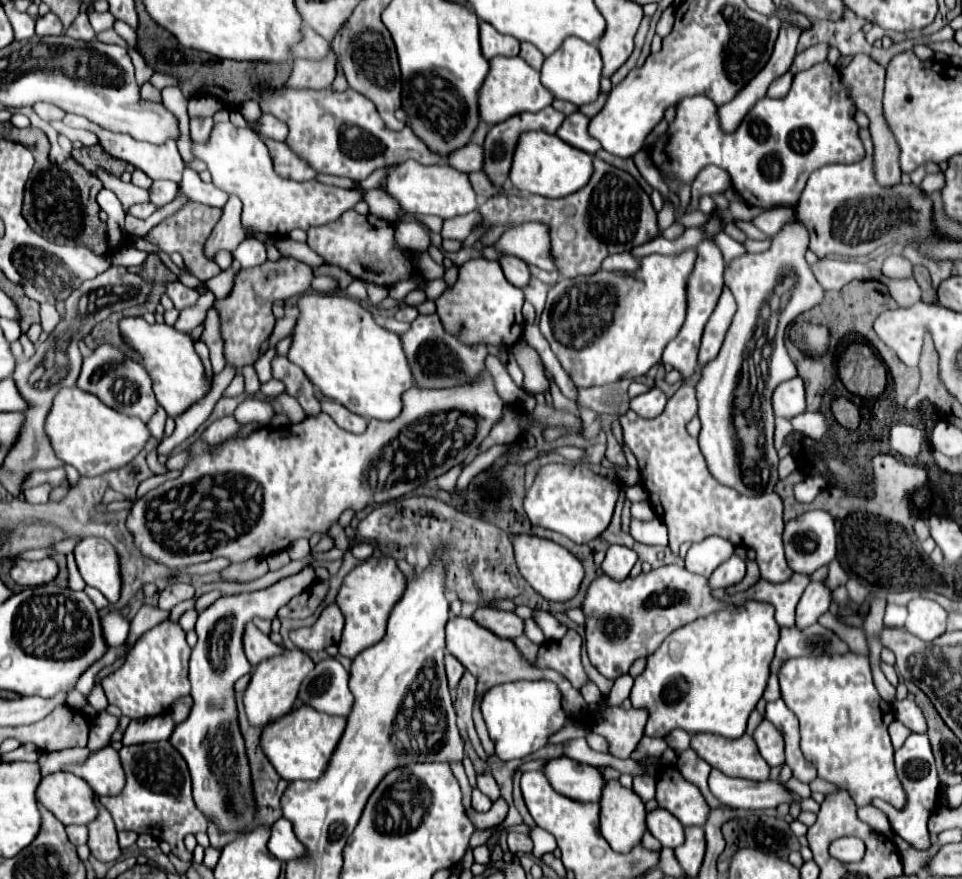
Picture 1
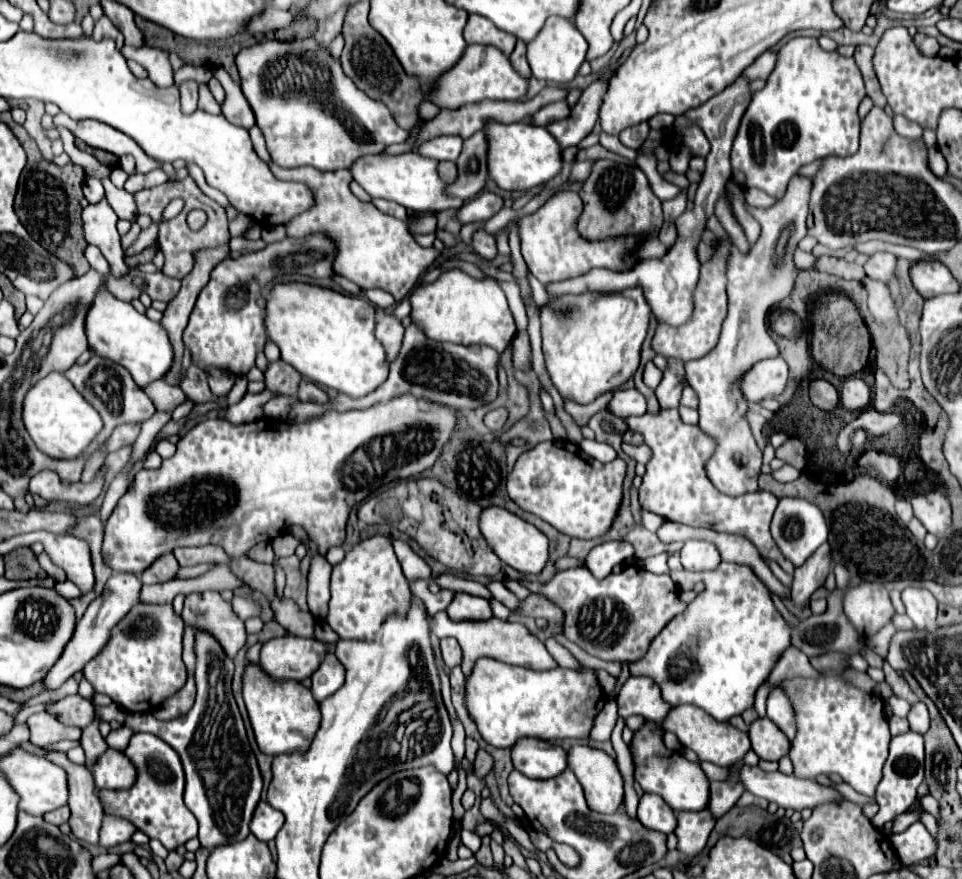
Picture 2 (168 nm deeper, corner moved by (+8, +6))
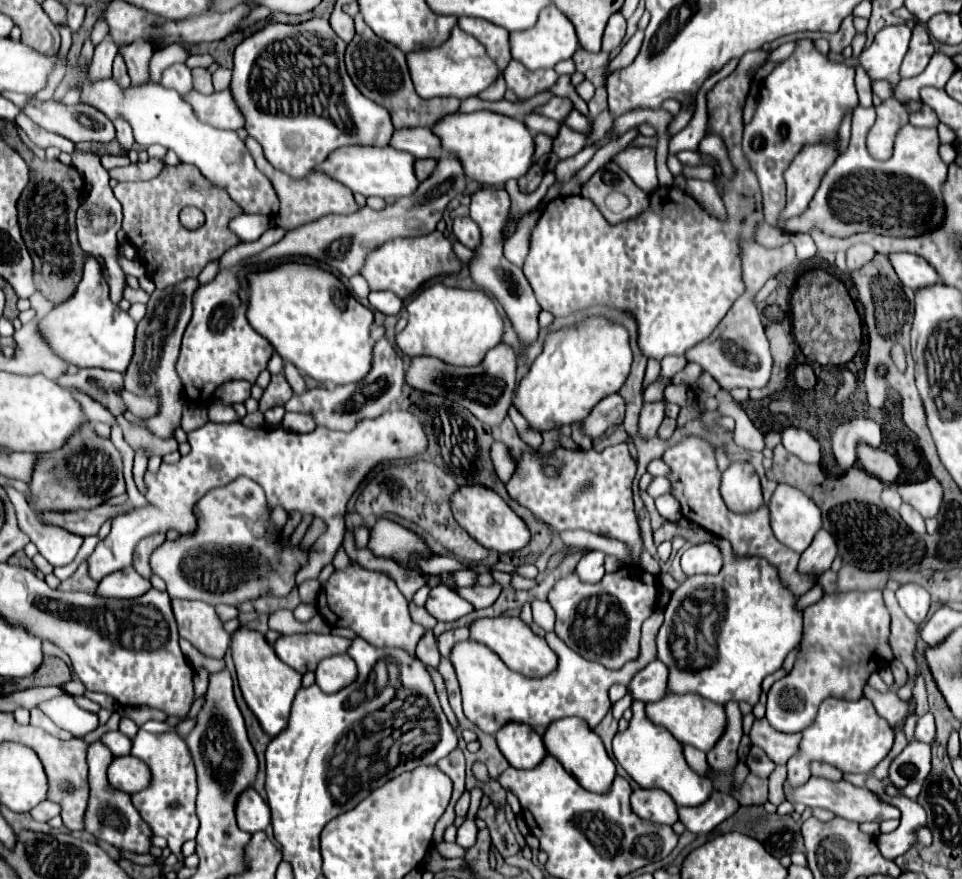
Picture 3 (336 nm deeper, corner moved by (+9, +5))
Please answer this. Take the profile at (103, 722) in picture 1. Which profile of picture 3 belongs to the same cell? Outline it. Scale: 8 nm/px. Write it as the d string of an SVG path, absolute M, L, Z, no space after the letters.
M96 741L88 747L90 803L88 803L88 813L86 813L86 831L92 833L94 837L114 845L116 849L124 849L124 851L132 851L132 853L148 853L152 831L144 825L140 813L136 811L136 807L130 801L130 795L110 787L110 783L106 779L106 769L112 759L114 759L114 755L100 741Z

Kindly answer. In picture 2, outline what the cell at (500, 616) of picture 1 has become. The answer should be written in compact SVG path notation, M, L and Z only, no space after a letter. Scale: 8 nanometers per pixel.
M457 592L447 606L447 614L451 620L487 620L491 618L491 608L485 598Z

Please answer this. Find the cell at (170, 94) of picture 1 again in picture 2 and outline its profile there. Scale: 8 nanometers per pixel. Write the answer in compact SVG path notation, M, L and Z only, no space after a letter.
M125 46L123 56L127 60L139 62L147 70L147 78L151 78L157 86L173 86L173 68L169 64L169 52L159 48L131 48Z

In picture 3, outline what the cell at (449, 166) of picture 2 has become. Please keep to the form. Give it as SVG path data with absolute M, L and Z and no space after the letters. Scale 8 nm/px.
M418 159L416 161L416 177L420 177L420 181L428 179L434 173L436 165L438 165L436 159Z

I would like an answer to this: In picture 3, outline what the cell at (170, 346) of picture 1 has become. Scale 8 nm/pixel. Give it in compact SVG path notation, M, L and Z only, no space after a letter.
M88 255L84 261L84 275L74 297L50 311L42 319L40 331L44 333L46 341L52 343L52 349L56 349L60 357L76 367L102 367L126 373L134 357L136 321L128 315L128 311L122 311L110 301L102 265L92 255Z

